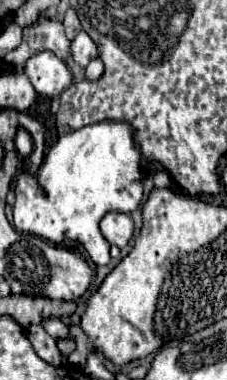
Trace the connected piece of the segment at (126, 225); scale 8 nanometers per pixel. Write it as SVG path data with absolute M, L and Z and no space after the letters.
M107 213L101 221L103 237L117 247L125 247L133 237L133 219L125 213Z

